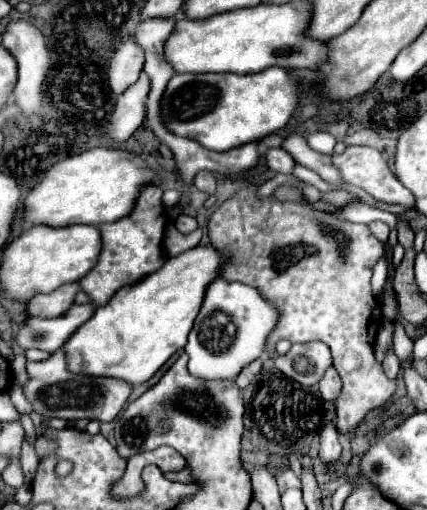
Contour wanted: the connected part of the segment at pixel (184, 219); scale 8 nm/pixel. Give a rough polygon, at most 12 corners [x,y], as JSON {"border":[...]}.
{"border":[[179,215],[175,227],[181,233],[197,229],[197,219],[189,215]]}

